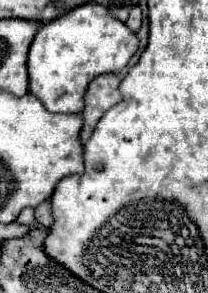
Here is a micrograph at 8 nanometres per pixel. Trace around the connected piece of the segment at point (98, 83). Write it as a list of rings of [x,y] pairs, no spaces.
[[[105,74],[105,76],[97,76],[85,92],[85,108],[81,112],[83,116],[83,128],[79,134],[81,144],[85,144],[93,132],[93,128],[97,126],[97,122],[101,120],[101,116],[117,104],[117,100],[121,100],[119,94],[119,76],[117,74]]]

